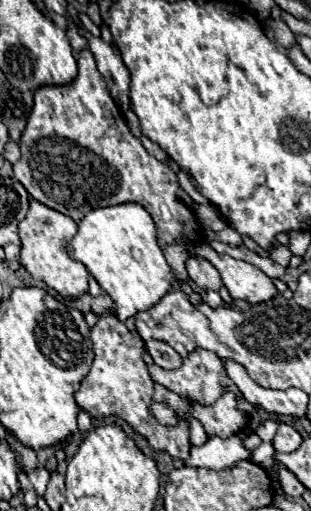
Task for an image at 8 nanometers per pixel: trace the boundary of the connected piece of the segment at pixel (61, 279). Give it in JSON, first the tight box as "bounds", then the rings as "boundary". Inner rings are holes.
{"bounds":[18,199,90,299],"boundary":[[[30,199],[30,211],[24,217],[24,221],[20,221],[18,231],[20,231],[20,241],[22,241],[20,243],[20,261],[34,279],[42,279],[50,289],[58,291],[66,299],[76,299],[76,297],[82,297],[84,293],[88,293],[88,277],[90,275],[88,275],[86,267],[82,263],[70,259],[66,253],[68,241],[76,235],[76,223],[70,217],[42,205],[36,199]]]}

